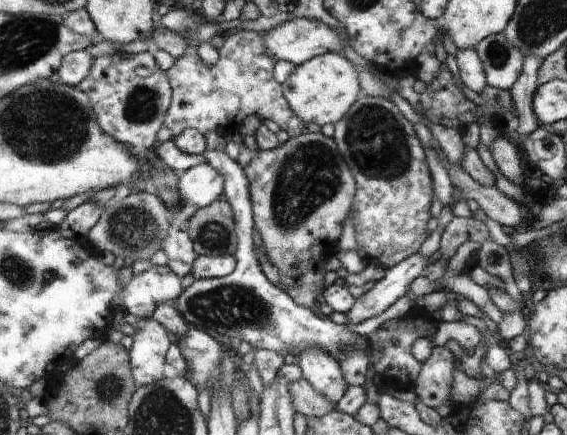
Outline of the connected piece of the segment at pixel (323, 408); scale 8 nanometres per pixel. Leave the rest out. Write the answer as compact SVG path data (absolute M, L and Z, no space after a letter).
M305 378L291 383L289 391L294 410L307 418L321 419L335 409L335 406L321 392L315 390Z

